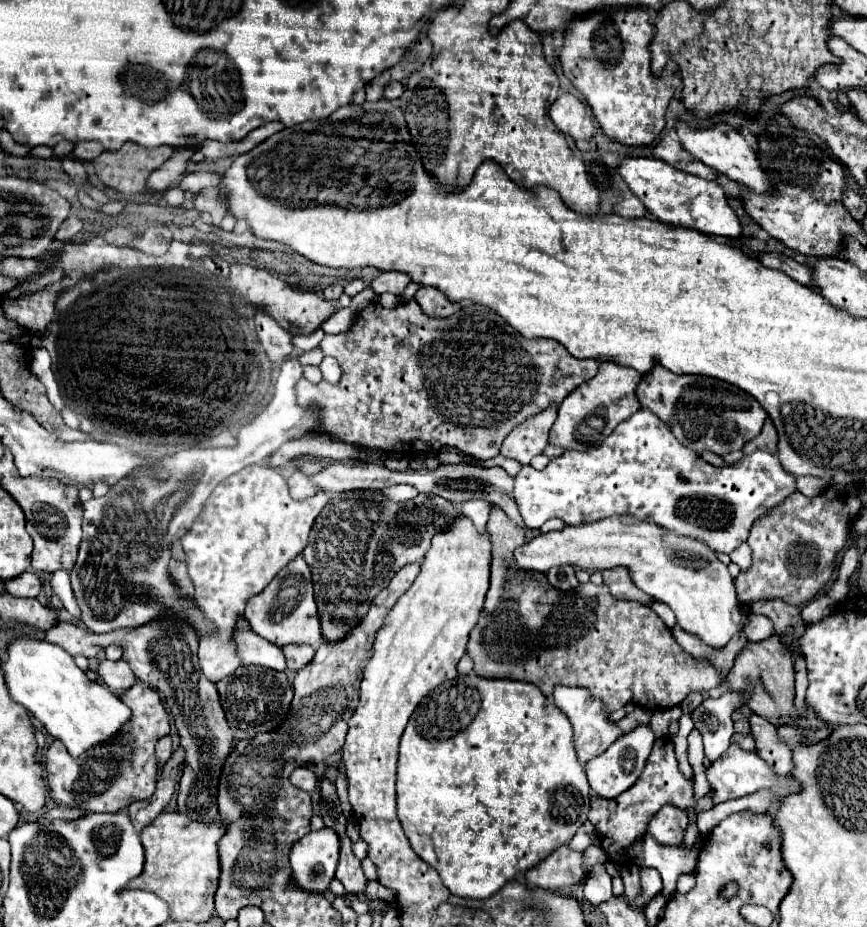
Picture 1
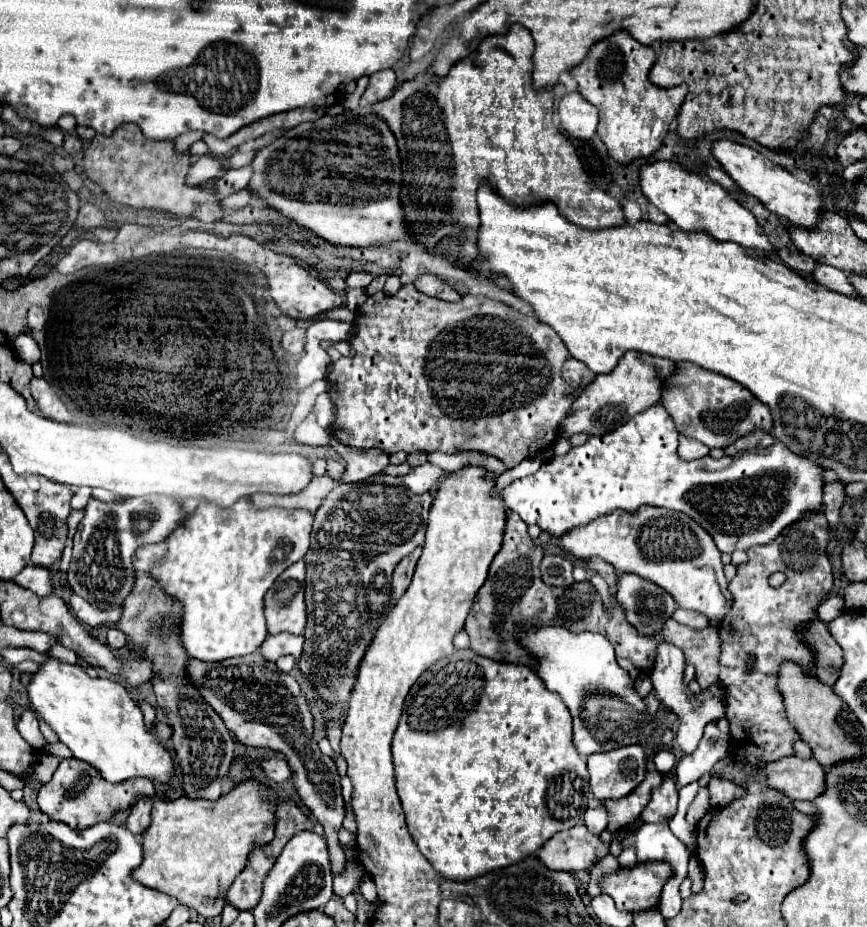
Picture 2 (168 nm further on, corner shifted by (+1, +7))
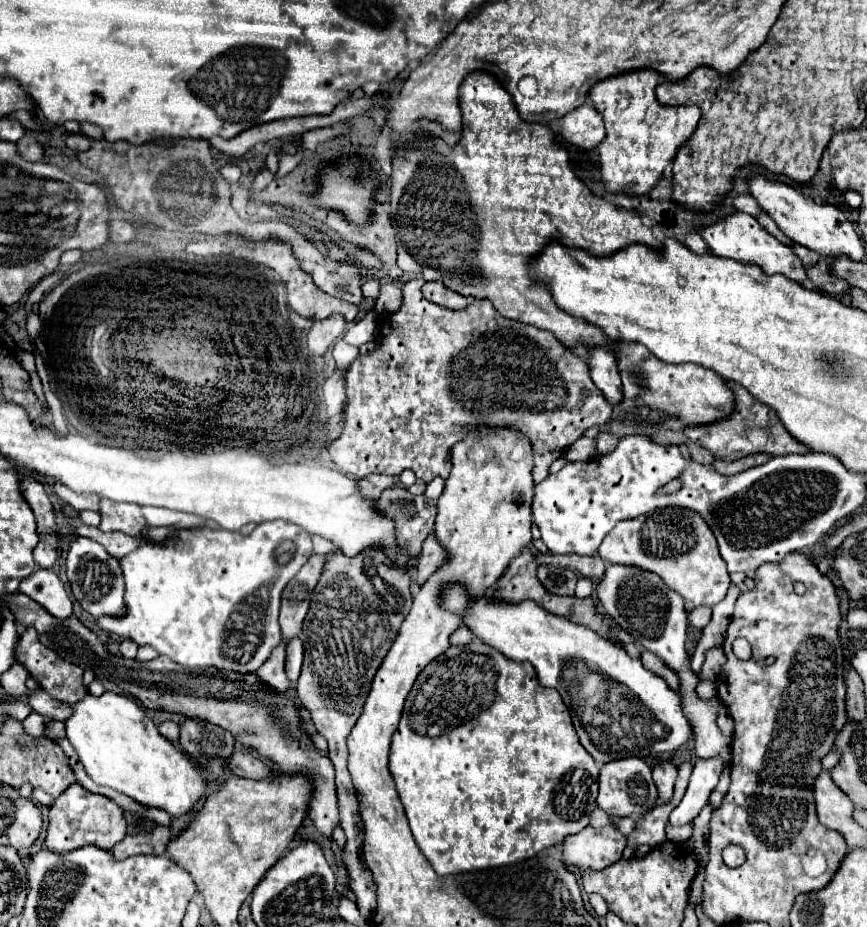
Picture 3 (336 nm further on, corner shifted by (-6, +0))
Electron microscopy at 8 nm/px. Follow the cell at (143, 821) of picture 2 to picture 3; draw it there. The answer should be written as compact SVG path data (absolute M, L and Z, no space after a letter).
M157 825L153 831L137 831L133 835L127 835L121 843L117 843L111 853L117 859L133 857L133 855L163 855L167 851L167 845L171 841L171 833L167 827Z

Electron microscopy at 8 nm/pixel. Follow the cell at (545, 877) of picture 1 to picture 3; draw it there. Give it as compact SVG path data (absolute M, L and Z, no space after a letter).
M613 823L599 829L587 825L583 831L565 839L563 863L589 869L605 869L621 859L625 847L627 835L619 833Z

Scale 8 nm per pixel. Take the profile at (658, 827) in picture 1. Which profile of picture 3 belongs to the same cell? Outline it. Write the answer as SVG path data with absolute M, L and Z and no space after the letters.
M661 761L661 763L653 765L653 781L655 781L657 791L659 791L659 799L657 799L659 805L663 805L671 799L675 777L677 777L677 767L673 763Z

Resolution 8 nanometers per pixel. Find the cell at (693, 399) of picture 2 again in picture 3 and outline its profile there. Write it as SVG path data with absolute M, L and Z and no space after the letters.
M729 383L735 391L735 413L721 423L715 425L707 425L707 427L687 427L685 435L687 439L691 439L693 443L701 443L701 447L705 447L707 451L713 453L715 459L725 459L725 461L733 461L733 459L741 459L745 455L753 455L753 453L767 453L771 457L777 455L789 455L789 453L809 453L809 449L799 443L779 421L779 417L775 415L775 411L771 407L767 407L765 403L753 399L753 395L749 395L749 391L745 391L745 387L739 387L737 383Z

